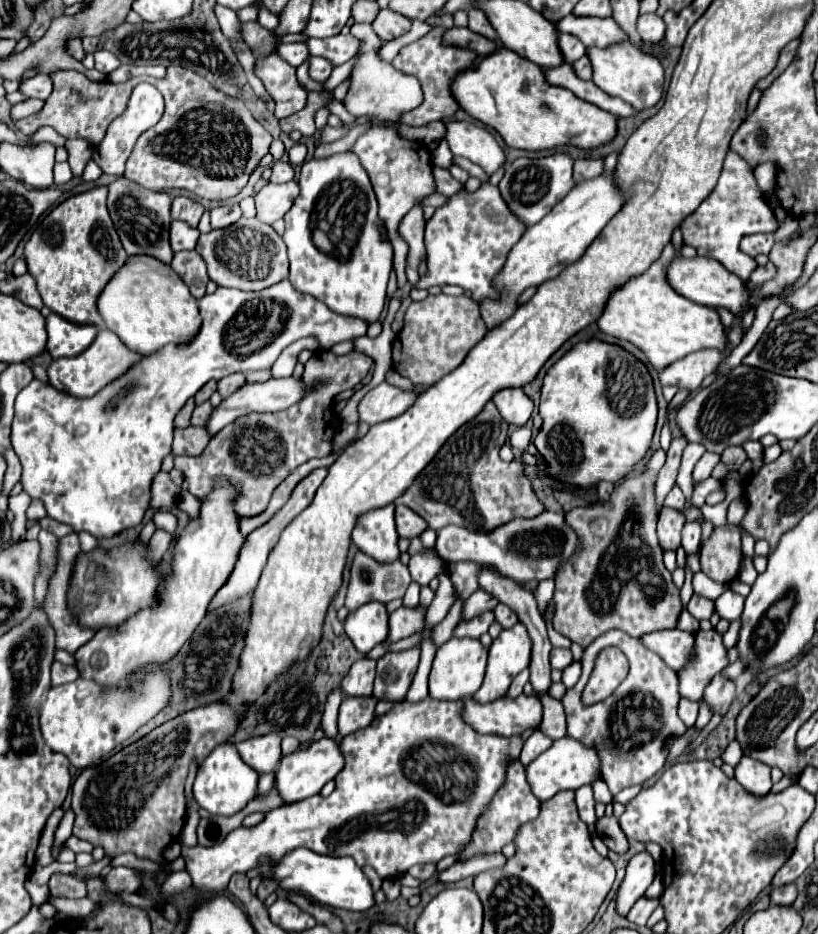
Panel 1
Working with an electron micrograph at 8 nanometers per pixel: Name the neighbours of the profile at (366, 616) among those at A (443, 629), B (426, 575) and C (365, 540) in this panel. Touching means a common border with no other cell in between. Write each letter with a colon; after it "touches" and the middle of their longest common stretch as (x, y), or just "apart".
A: apart
B: apart
C: apart

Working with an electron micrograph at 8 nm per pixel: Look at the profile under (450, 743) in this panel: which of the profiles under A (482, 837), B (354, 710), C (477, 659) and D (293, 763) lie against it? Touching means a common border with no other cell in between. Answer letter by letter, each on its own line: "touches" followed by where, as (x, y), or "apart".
A: touches (486, 805)
B: touches (358, 730)
C: touches (443, 699)
D: touches (342, 758)

